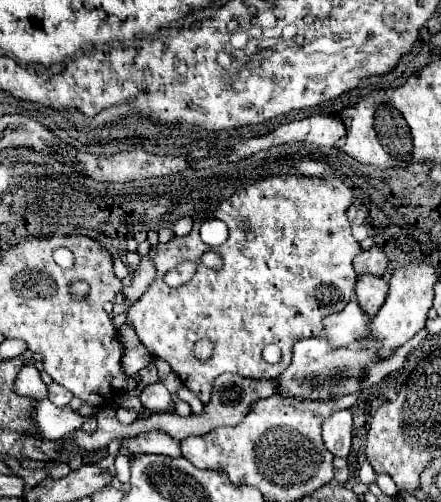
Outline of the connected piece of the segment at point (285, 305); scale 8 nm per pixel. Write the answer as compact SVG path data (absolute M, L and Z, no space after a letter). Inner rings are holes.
M272 176L272 178L264 178L264 180L260 180L260 182L256 182L256 184L252 184L252 186L248 186L248 188L244 188L244 190L240 190L240 192L236 192L236 194L232 194L230 198L226 198L210 216L212 218L218 218L218 220L222 220L226 226L228 226L228 240L224 242L224 246L220 246L220 248L210 248L208 244L204 244L202 240L200 240L200 234L198 234L198 228L200 228L200 220L194 220L194 228L192 228L192 232L188 234L188 236L184 236L184 238L174 238L174 240L170 240L168 244L158 244L158 250L156 252L150 252L150 256L152 256L152 260L154 260L154 266L156 266L156 272L158 272L158 278L148 286L148 290L130 306L130 310L128 310L128 322L134 326L134 330L138 332L138 338L142 340L142 344L144 346L154 346L154 354L156 356L160 356L160 358L164 358L170 366L172 366L172 370L182 378L182 382L184 382L184 386L188 388L188 390L192 390L198 398L200 398L200 402L202 404L208 404L208 400L210 400L210 394L212 394L212 382L216 380L216 376L220 376L220 374L224 374L224 372L232 372L232 374L240 374L240 376L246 376L246 378L254 378L254 380L262 380L262 378L266 378L266 380L270 380L270 378L274 378L274 372L282 372L286 366L288 366L288 350L290 350L290 346L296 342L296 340L302 340L302 338L310 338L310 336L318 336L324 328L324 324L322 324L322 320L324 320L324 316L330 316L330 314L336 314L336 312L340 312L348 302L350 302L350 298L352 298L352 294L354 294L354 284L356 284L356 270L352 268L352 260L362 252L362 248L360 248L360 244L354 240L354 236L352 236L352 230L350 230L350 220L348 220L348 206L352 204L352 190L340 180L340 178L306 178L306 176ZM208 250L214 250L216 254L220 254L220 258L222 258L222 262L224 262L224 266L222 268L218 268L218 270L212 270L212 268L206 268L204 264L202 264L202 254L204 252L208 252ZM180 262L194 262L194 264L198 264L198 268L196 268L196 274L192 276L192 280L190 282L186 282L186 284L182 284L182 286L178 286L178 288L170 288L170 286L166 286L164 282L162 282L162 276L166 274L166 270L172 270L172 268L176 268ZM340 290L346 290L346 296L350 296L350 298L340 298ZM196 340L210 340L214 344L214 349L212 352L212 356L208 358L208 360L198 360L196 356L194 356L194 345ZM266 344L276 344L276 346L280 346L280 350L282 350L282 360L278 362L278 364L268 364L264 358L262 358L262 348L266 346Z

